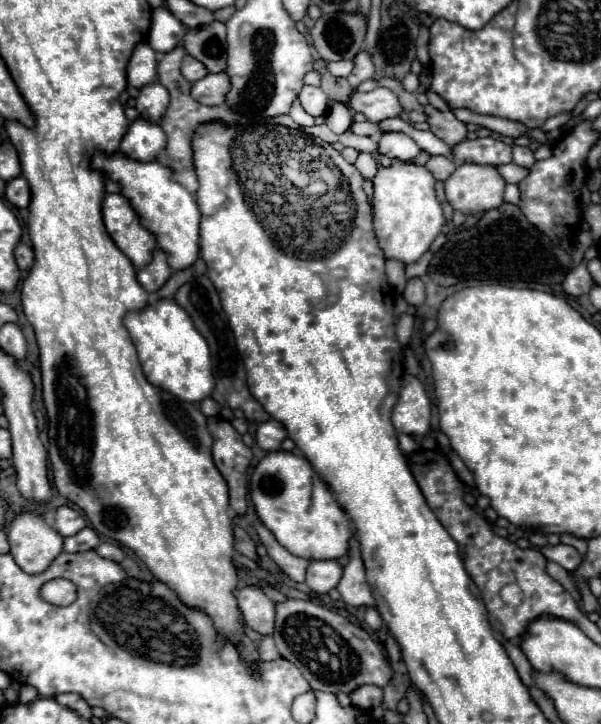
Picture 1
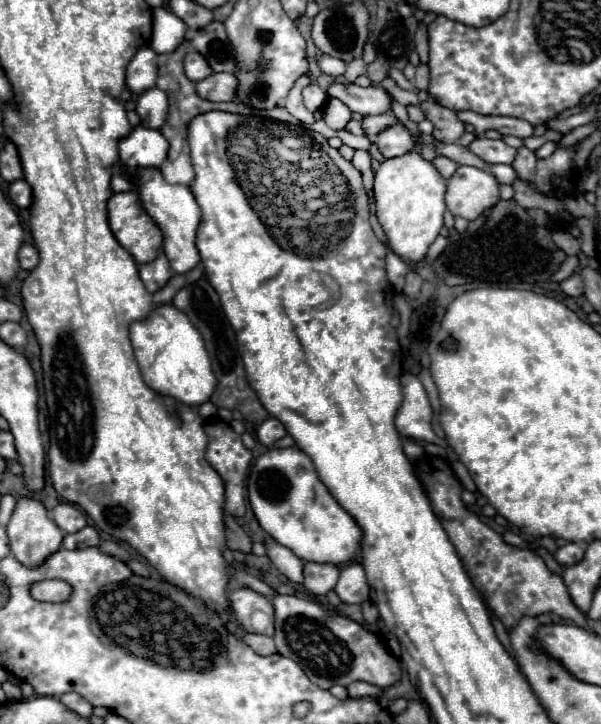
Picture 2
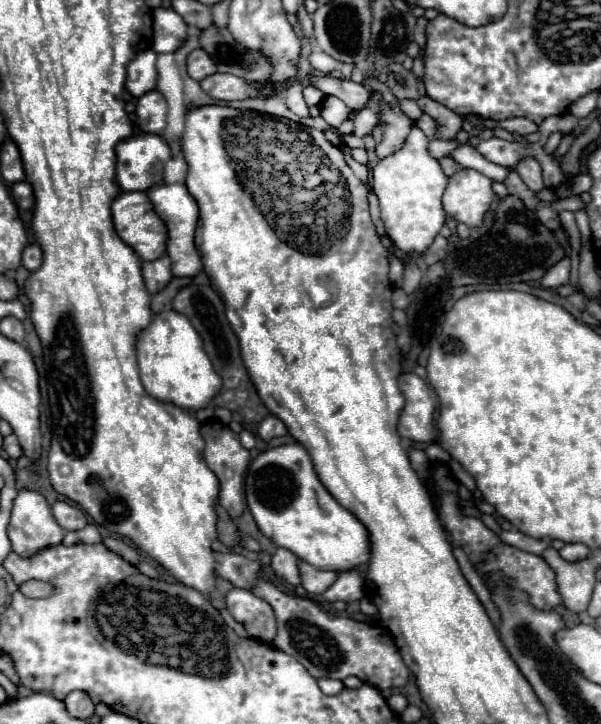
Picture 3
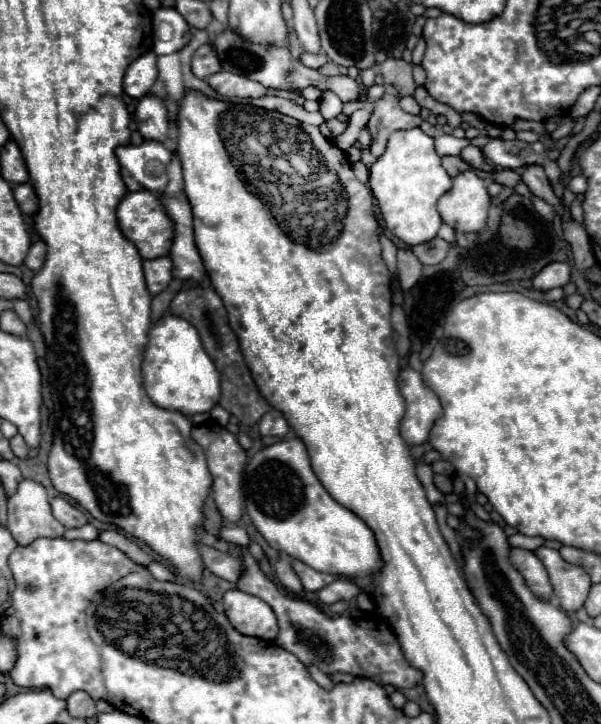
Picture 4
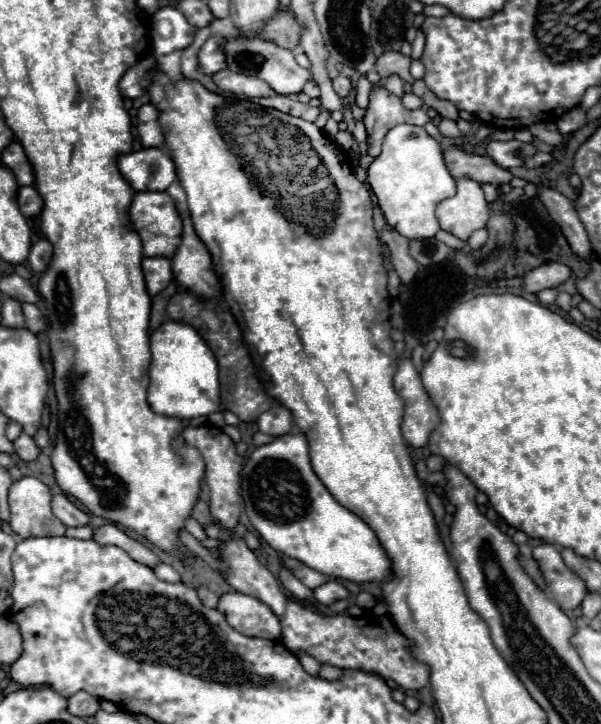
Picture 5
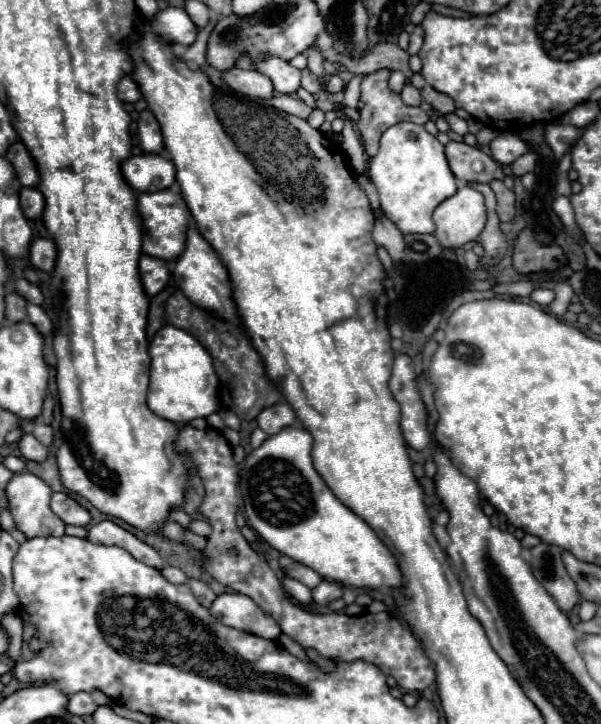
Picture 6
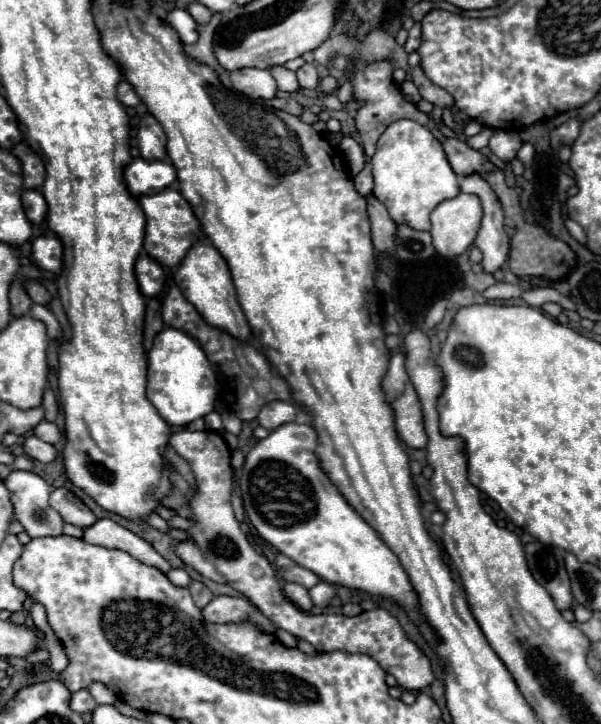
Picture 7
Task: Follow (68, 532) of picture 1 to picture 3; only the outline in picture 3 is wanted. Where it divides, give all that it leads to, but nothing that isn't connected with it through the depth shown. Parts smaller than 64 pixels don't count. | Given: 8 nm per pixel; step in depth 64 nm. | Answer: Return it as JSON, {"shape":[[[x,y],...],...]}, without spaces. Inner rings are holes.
{"shape":[[[56,500],[52,504],[52,514],[54,514],[56,522],[64,530],[80,530],[80,528],[84,528],[88,524],[86,514],[80,508],[76,508],[76,506],[68,504],[68,502],[62,502],[62,500]]]}

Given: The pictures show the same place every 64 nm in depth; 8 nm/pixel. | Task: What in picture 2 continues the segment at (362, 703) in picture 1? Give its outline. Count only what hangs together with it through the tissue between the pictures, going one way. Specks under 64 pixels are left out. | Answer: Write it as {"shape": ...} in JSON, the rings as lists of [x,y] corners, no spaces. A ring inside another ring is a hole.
{"shape":[[[356,680],[356,682],[352,682],[352,684],[348,684],[348,694],[350,696],[364,696],[364,694],[372,694],[372,696],[380,696],[380,690],[376,688],[376,686],[372,686],[372,684],[368,684],[368,682],[360,682],[360,680]]]}

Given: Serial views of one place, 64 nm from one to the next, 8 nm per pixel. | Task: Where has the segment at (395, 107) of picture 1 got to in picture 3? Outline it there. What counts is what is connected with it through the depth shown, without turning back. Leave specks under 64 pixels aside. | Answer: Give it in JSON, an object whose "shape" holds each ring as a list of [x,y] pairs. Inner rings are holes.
{"shape":[[[308,76],[310,84],[322,90],[324,94],[338,96],[348,108],[360,110],[370,102],[370,92],[364,88],[364,84],[356,84],[346,78],[334,78],[334,76]]]}

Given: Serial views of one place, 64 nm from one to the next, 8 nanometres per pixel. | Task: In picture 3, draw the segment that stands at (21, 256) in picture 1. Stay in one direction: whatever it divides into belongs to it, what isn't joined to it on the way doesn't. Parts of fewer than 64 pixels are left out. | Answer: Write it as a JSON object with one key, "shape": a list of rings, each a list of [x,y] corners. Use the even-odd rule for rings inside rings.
{"shape":[[[30,244],[22,254],[22,264],[28,270],[38,270],[42,264],[42,248],[38,244]]]}

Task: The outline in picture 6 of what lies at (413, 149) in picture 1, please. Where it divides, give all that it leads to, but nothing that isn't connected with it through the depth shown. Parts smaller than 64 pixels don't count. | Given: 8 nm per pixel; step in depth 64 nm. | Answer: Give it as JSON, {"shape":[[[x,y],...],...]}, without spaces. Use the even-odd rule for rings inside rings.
{"shape":[[[382,68],[382,70],[376,70],[372,74],[366,74],[362,76],[362,82],[360,82],[360,100],[364,102],[364,106],[360,108],[360,120],[358,120],[358,130],[360,130],[360,136],[362,136],[362,142],[364,142],[364,148],[366,148],[366,154],[372,158],[376,156],[378,152],[378,142],[380,142],[380,136],[384,134],[386,128],[390,128],[392,124],[398,124],[398,122],[416,122],[416,124],[426,124],[430,120],[430,116],[422,110],[422,108],[414,108],[414,106],[406,106],[400,98],[400,94],[392,92],[390,86],[388,86],[388,78],[390,78],[390,70]]]}

